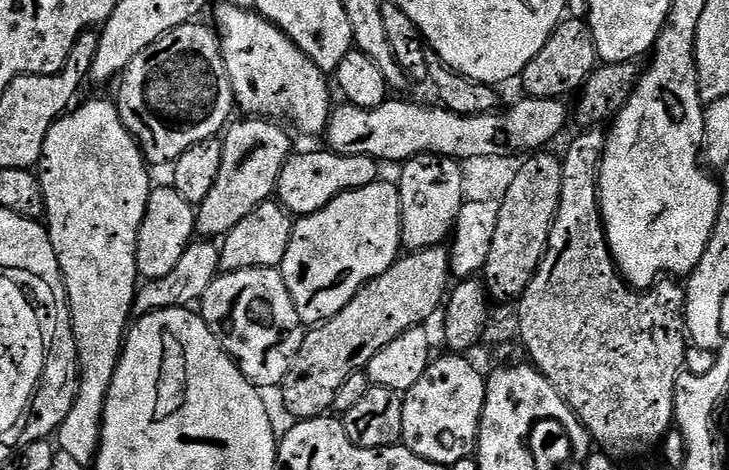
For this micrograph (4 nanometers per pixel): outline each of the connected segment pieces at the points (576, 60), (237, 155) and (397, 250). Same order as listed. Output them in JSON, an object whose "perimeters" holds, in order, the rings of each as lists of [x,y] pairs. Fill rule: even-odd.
{"perimeters":[[[[565,18],[550,34],[546,46],[530,58],[522,73],[524,88],[534,100],[564,100],[568,95],[579,93],[598,67],[598,57],[594,46],[594,34],[587,19]]],[[[272,118],[240,119],[244,120],[237,119],[223,133],[221,170],[209,194],[196,208],[196,231],[204,238],[227,236],[238,222],[242,222],[242,218],[246,218],[246,214],[265,203],[271,197],[268,195],[277,191],[280,172],[294,152],[292,140],[288,137],[289,129],[283,123]]],[[[377,182],[353,192],[343,192],[322,210],[295,221],[290,246],[278,270],[284,275],[301,324],[315,326],[334,318],[334,314],[343,310],[366,284],[390,270],[392,263],[401,255],[400,190],[395,183],[384,183]]]]}

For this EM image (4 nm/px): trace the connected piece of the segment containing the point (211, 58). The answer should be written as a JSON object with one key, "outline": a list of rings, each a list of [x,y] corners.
{"outline":[[[189,22],[162,34],[158,42],[146,46],[146,50],[139,52],[119,77],[120,121],[140,145],[140,150],[149,165],[168,163],[171,165],[191,148],[219,137],[233,119],[232,83],[228,77],[224,52],[220,49],[220,37],[209,25],[208,29],[206,25],[200,23]]]}

